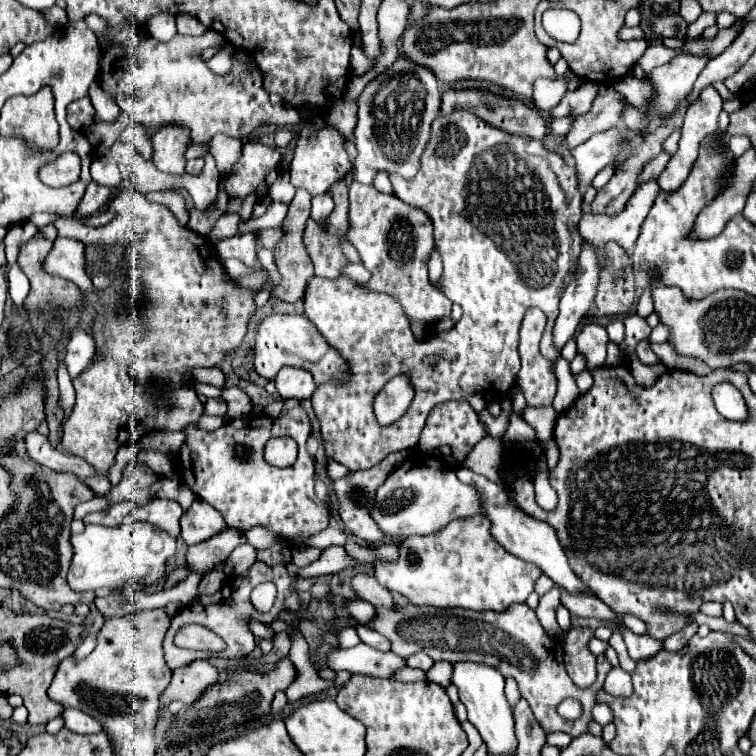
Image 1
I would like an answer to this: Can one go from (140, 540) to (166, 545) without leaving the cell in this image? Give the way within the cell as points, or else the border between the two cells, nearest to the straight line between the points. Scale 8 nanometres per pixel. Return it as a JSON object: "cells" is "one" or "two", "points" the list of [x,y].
{"cells":"one","points":[[151,559],[164,552],[166,547]]}

